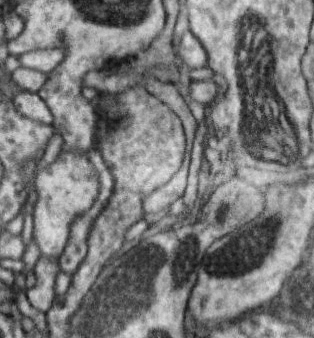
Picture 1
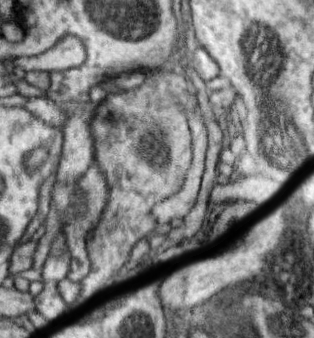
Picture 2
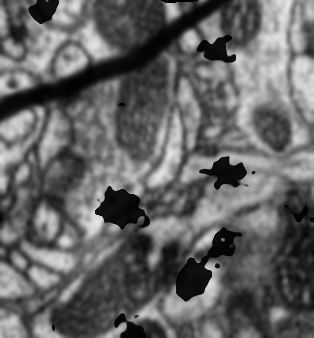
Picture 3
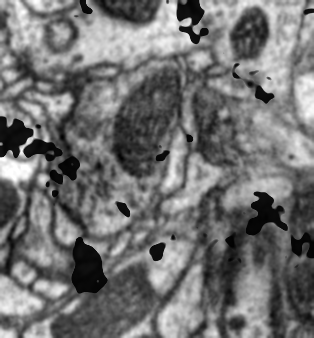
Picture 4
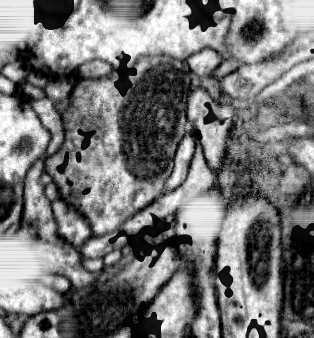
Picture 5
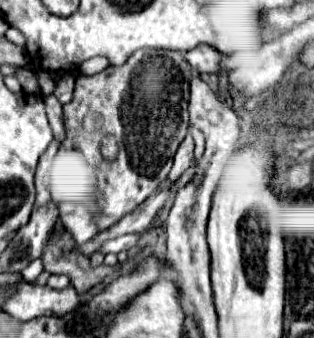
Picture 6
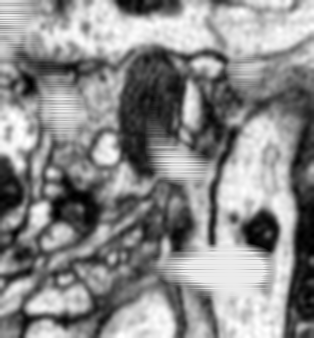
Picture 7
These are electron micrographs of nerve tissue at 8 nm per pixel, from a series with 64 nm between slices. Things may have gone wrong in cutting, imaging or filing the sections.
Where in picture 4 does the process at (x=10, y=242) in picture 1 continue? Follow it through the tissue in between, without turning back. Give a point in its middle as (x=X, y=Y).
(x=38, y=245)

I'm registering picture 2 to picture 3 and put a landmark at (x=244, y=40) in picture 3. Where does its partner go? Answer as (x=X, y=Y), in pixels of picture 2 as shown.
(x=264, y=72)

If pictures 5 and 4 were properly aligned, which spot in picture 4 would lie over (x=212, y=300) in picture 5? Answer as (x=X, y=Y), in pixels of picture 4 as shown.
(x=209, y=306)

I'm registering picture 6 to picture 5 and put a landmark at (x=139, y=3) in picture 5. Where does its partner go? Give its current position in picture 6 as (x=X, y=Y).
(x=136, y=2)

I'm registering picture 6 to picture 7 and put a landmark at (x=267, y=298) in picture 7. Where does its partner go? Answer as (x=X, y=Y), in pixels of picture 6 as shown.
(x=265, y=300)

